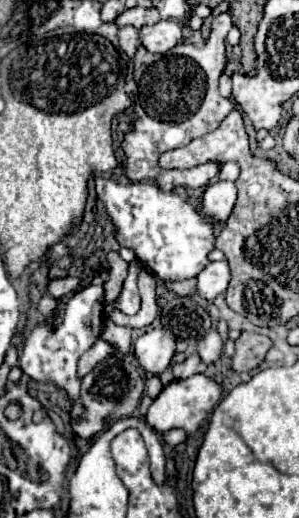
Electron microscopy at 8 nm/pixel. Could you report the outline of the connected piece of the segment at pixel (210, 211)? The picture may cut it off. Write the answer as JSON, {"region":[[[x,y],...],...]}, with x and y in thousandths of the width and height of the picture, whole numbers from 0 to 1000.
{"region":[[[776,347],[709,351],[676,378],[676,405],[722,429],[749,429],[789,390],[789,355]]]}

